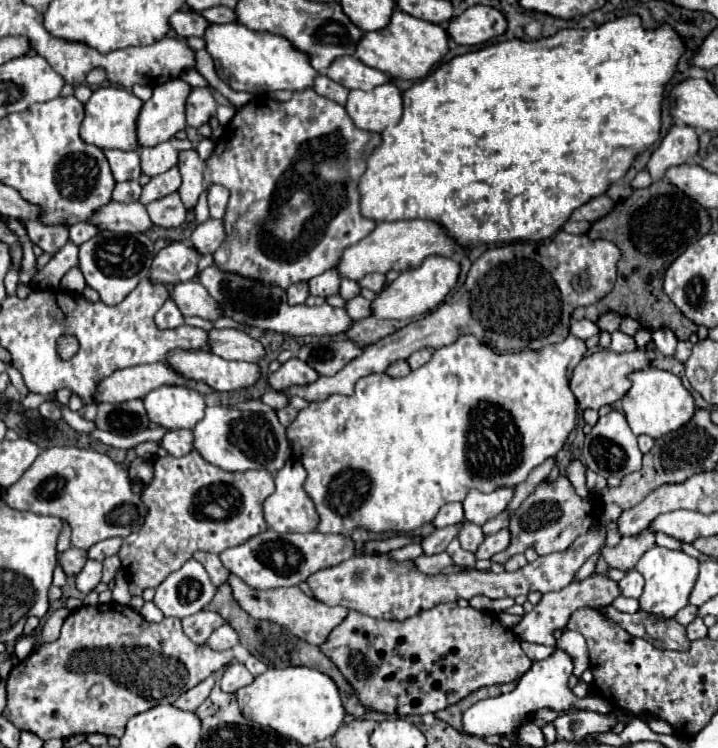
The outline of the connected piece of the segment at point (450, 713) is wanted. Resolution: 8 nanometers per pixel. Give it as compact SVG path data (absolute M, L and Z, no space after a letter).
M517 682L501 684L501 686L487 686L487 688L479 688L479 690L475 690L473 694L469 694L467 698L463 698L461 702L457 702L457 704L453 704L453 706L449 706L449 708L441 710L441 712L437 712L435 716L437 716L439 720L443 720L443 722L451 724L455 730L459 730L459 732L461 732L461 714L463 714L469 706L473 706L475 702L479 702L479 700L483 700L483 698L499 696L499 694L503 694L503 692L509 692L509 690L513 690L513 688L515 688L515 684L517 684Z

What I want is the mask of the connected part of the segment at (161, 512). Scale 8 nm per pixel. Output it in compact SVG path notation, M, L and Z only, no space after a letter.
M197 450L189 452L187 456L175 458L171 454L163 458L153 458L153 480L143 486L141 500L147 508L147 516L143 522L143 528L135 534L129 534L123 538L123 548L119 550L121 566L125 574L129 576L131 566L131 582L145 590L145 588L157 588L171 572L179 570L197 550L219 554L225 548L239 546L251 536L257 536L259 532L267 530L267 524L263 520L263 500L275 490L273 474L267 470L247 470L247 472L225 472L207 460L201 458Z

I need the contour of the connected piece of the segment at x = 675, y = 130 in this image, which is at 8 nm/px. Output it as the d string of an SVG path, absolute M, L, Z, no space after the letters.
M673 124L667 130L665 138L661 140L659 148L653 150L647 162L647 170L653 180L661 180L669 166L685 164L689 158L697 156L697 150L699 150L699 138L695 128Z

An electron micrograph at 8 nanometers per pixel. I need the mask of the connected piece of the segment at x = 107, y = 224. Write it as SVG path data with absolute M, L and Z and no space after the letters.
M109 202L97 212L93 212L87 218L89 224L97 226L99 230L111 230L111 232L121 232L121 234L135 234L135 232L145 232L153 226L149 220L149 214L143 204L139 202Z

